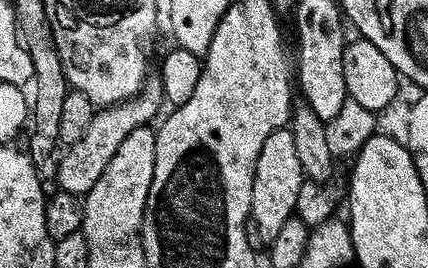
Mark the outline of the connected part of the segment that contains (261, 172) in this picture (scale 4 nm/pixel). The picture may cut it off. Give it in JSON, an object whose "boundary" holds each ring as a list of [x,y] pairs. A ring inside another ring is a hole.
{"boundary":[[[289,128],[274,130],[272,136],[264,140],[264,148],[260,148],[250,201],[250,217],[256,220],[263,243],[269,244],[278,235],[284,220],[295,217],[296,196],[300,196],[303,181],[300,156],[296,156],[296,140],[292,140],[292,132]]]}

